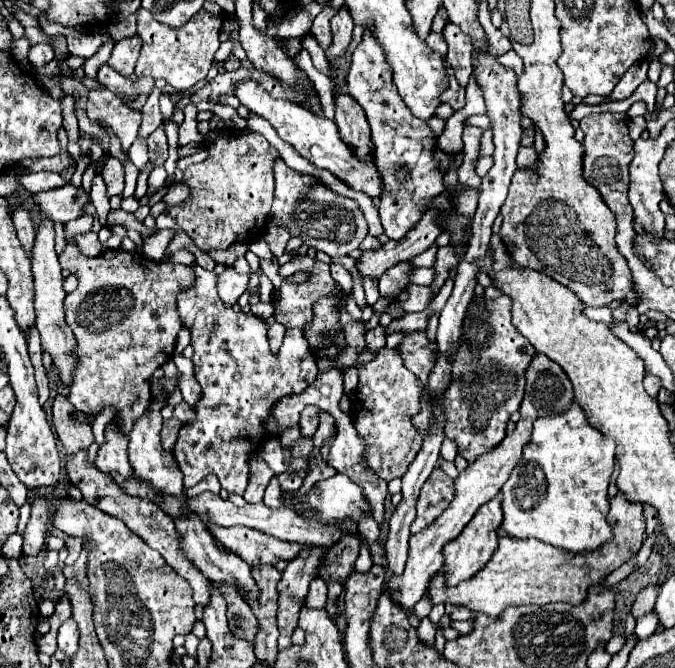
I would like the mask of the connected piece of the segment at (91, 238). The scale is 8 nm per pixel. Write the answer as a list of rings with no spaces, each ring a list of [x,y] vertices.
[[[88,231],[84,235],[76,235],[74,241],[70,241],[70,243],[76,245],[80,249],[80,253],[86,257],[98,257],[102,251],[102,243],[98,241],[98,235],[94,231]]]

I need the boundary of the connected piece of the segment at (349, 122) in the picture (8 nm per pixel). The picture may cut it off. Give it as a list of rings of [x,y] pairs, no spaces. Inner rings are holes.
[[[336,93],[336,125],[340,137],[344,137],[346,145],[352,145],[356,149],[356,157],[368,157],[368,153],[374,153],[372,145],[372,131],[366,121],[364,109],[354,101],[354,97],[346,93]]]

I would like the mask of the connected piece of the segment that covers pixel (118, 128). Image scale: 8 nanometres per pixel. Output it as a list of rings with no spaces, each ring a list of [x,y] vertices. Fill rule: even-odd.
[[[90,91],[88,93],[88,105],[86,105],[90,121],[104,121],[108,127],[114,129],[114,133],[120,137],[122,147],[128,155],[128,147],[138,137],[138,127],[142,123],[140,111],[128,107],[116,93],[112,91]]]

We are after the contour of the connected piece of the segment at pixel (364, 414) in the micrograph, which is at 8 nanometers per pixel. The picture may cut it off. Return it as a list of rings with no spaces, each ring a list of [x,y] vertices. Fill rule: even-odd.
[[[396,349],[376,351],[376,359],[370,363],[360,363],[360,383],[356,389],[356,411],[354,427],[368,447],[364,451],[368,467],[384,481],[402,477],[412,463],[412,457],[420,451],[422,439],[412,425],[412,417],[420,411],[420,391],[422,383],[416,375],[408,373],[402,363],[402,355]]]

